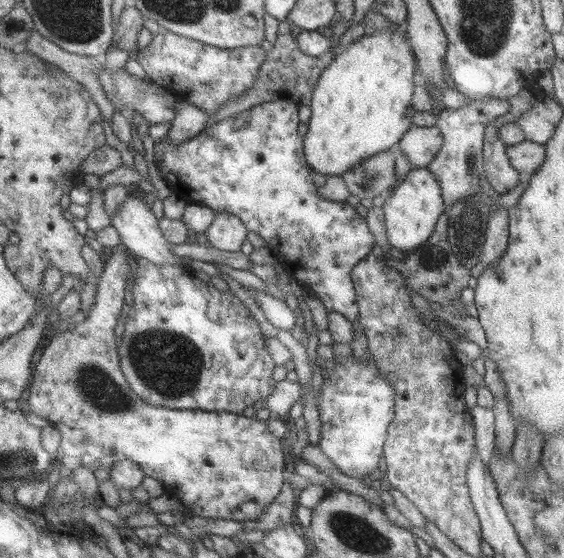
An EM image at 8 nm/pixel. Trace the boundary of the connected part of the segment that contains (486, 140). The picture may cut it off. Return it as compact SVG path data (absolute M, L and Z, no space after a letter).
M500 115L492 123L488 123L483 131L483 172L492 192L497 194L510 192L520 183L520 174L508 164L506 145L498 137L498 126L508 121L514 121L514 117L508 119L506 115Z

